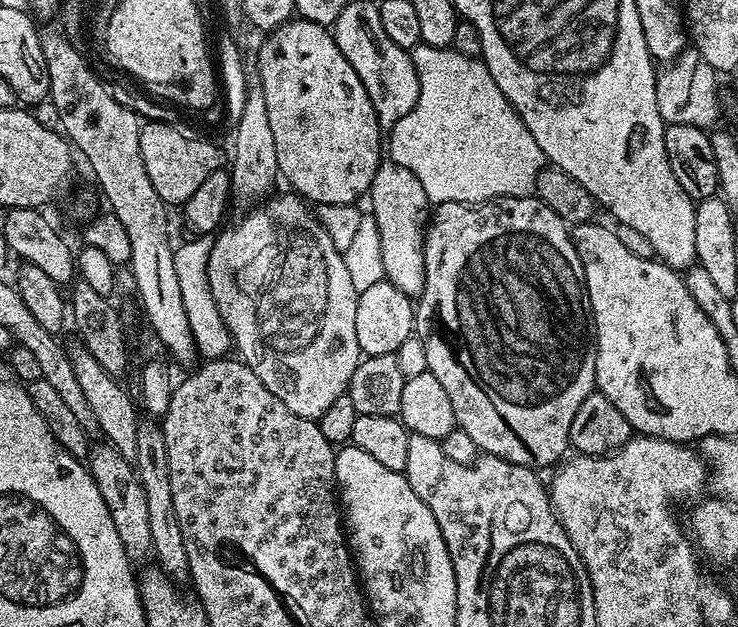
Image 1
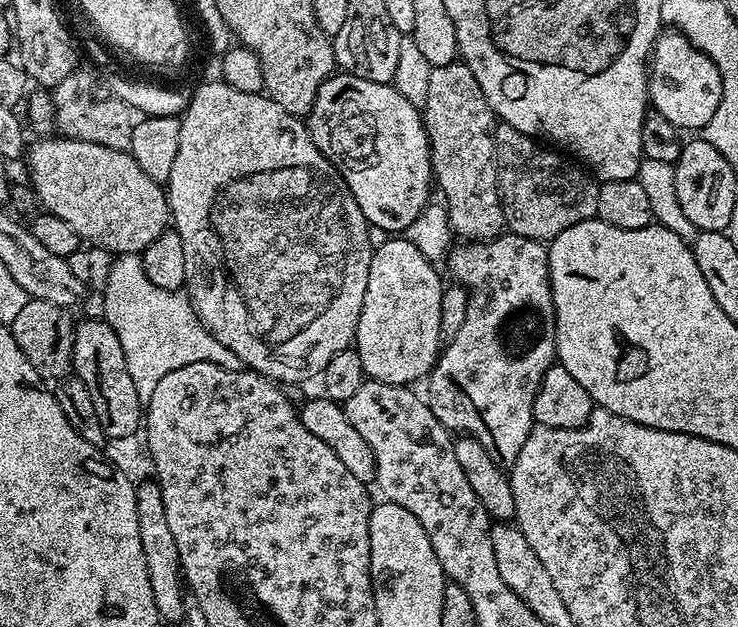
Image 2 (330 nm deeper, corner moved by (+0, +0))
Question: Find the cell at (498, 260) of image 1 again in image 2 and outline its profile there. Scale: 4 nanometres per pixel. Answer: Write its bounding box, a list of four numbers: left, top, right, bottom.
[426,234,556,470]

